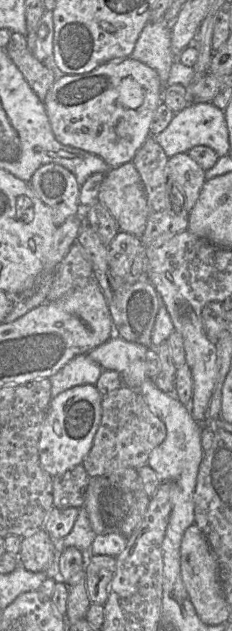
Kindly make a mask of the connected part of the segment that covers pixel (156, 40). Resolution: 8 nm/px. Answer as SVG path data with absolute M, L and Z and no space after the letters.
M165 20L149 21L141 31L131 58L138 60L154 69L163 89L166 88L170 69L177 59L171 47L170 24Z

